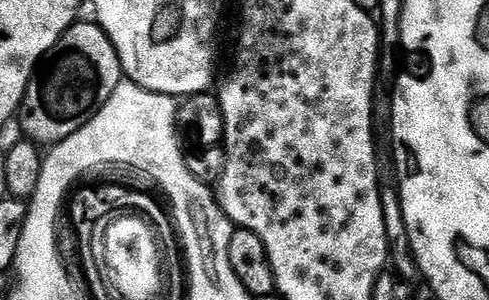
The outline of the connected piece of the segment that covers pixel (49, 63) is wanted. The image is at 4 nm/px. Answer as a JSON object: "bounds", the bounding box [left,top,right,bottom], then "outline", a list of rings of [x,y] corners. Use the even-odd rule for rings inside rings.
{"bounds":[19,25,123,145],"outline":[[[74,25],[61,34],[60,41],[37,64],[25,90],[19,112],[21,131],[25,134],[22,136],[38,145],[61,143],[71,137],[71,133],[96,115],[98,107],[102,107],[123,82],[121,62],[105,30],[98,26],[94,26],[93,31],[79,28]]]}

